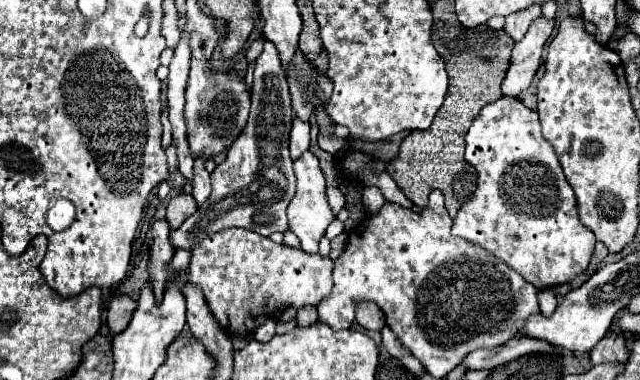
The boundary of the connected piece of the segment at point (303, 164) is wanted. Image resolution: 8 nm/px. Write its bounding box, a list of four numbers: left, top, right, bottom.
[288,151,332,253]

